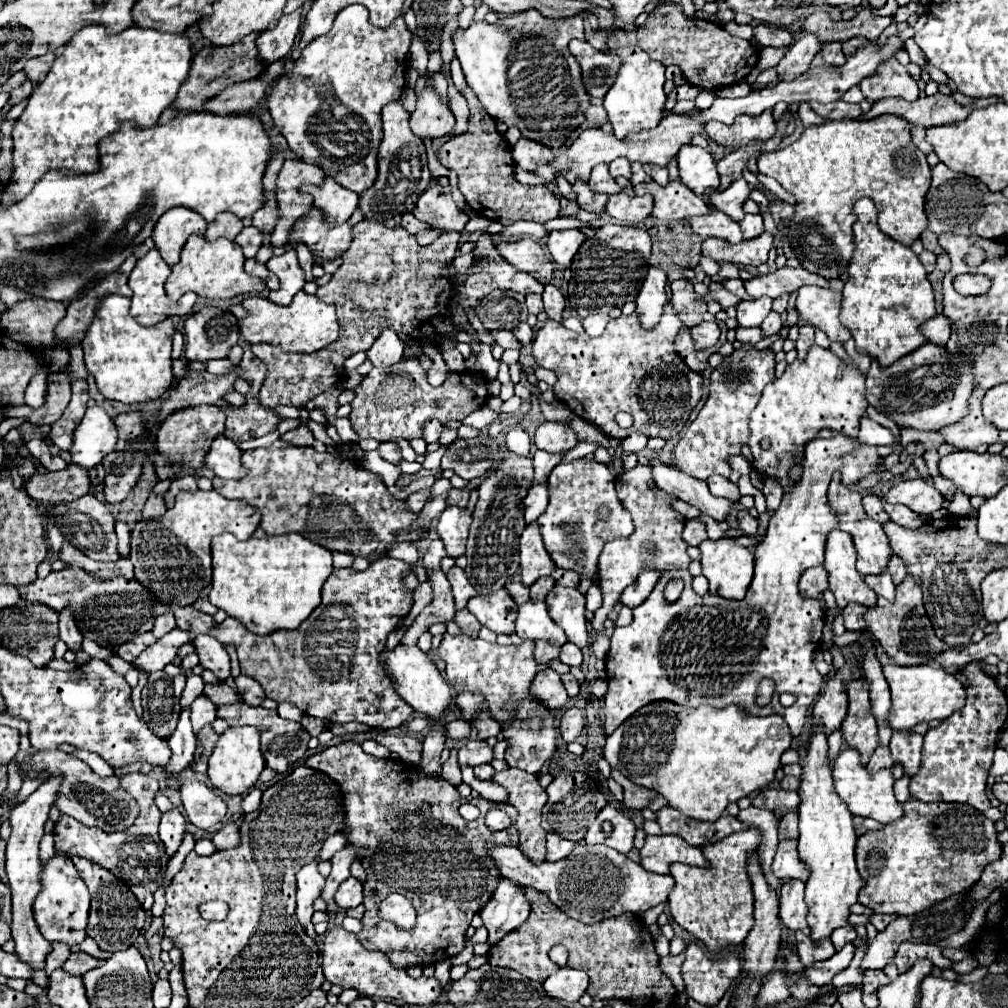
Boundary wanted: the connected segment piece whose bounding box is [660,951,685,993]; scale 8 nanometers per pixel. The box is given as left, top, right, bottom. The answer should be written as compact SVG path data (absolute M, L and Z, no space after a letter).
M684 951L679 955L660 957L660 967L662 967L664 975L666 975L666 977L672 981L674 988L678 993L682 993L684 991L684 981L681 977L681 966L684 959Z

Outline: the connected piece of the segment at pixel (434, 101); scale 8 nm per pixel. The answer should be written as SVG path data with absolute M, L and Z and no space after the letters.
M424 87L422 93L418 93L416 109L410 115L410 127L418 137L442 137L452 133L454 129L454 115L442 103L442 97L436 89Z

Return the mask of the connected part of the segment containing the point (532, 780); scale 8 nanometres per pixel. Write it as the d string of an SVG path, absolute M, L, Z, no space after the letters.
M514 767L502 771L502 773L494 773L492 777L494 783L502 785L508 793L508 803L516 807L518 811L518 819L514 821L514 827L518 829L518 837L520 837L520 843L518 843L518 849L532 861L532 863L542 863L546 861L546 831L542 829L540 825L540 811L548 799L546 791L540 787L538 783L538 777L536 775L530 775L526 771L518 771Z

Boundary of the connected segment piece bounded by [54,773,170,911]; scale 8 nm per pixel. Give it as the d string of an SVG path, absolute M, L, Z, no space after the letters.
M128 773L120 779L120 787L126 793L130 793L140 805L140 813L138 813L138 819L134 821L134 827L128 827L126 831L116 831L114 835L110 835L106 831L86 827L84 823L78 823L78 819L74 819L74 817L62 815L54 827L56 851L90 859L92 863L98 863L100 867L104 867L112 875L118 875L118 879L122 879L130 887L130 891L138 897L142 907L148 911L154 903L154 899L152 899L154 891L164 885L164 875L166 875L168 861L170 861L170 857L166 855L166 847L162 847L162 841L158 835L160 811L154 805L158 781L150 775Z

